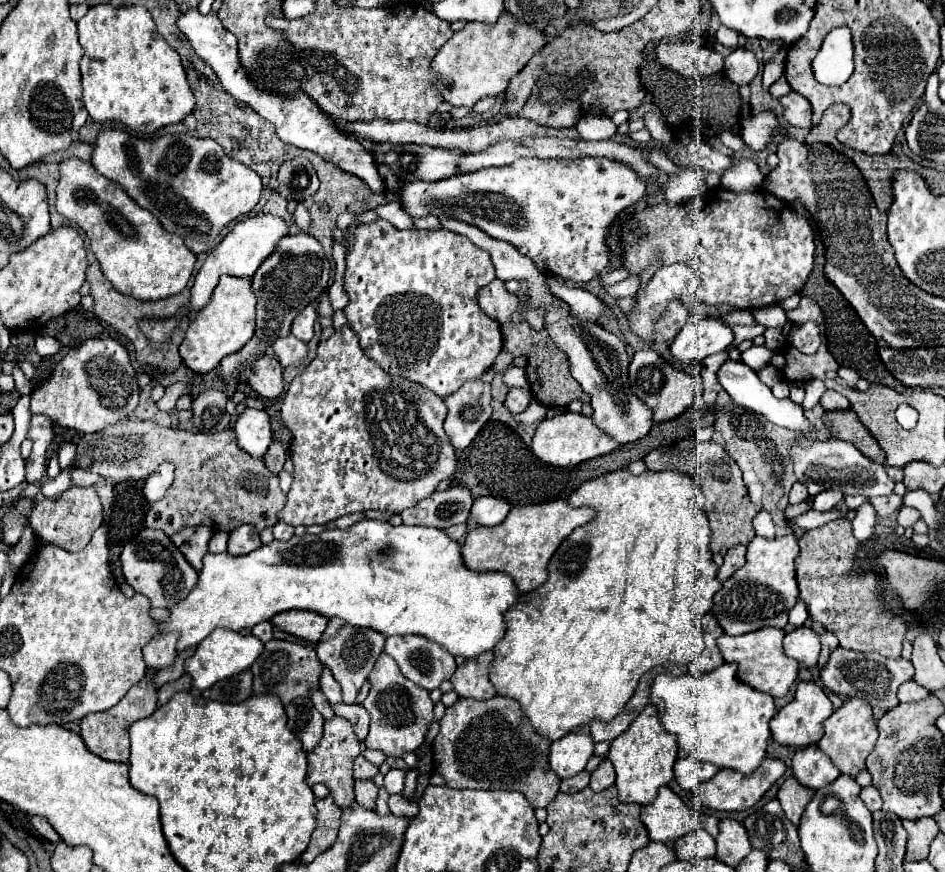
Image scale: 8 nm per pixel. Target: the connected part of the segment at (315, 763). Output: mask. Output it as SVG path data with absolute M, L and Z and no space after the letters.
M336 716L330 722L324 724L324 738L318 744L318 748L314 752L308 754L308 776L306 782L310 786L314 784L324 784L330 790L330 796L334 798L334 802L340 808L352 806L354 804L354 776L352 776L352 766L354 766L354 758L362 752L362 742L356 738L352 726L348 720Z

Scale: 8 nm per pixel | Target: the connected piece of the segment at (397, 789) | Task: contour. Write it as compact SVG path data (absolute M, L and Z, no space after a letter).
M390 770L384 776L384 788L388 790L388 794L402 794L404 792L404 778L406 778L406 770Z

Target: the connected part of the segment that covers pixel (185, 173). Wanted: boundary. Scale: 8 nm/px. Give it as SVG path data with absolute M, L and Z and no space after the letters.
M104 130L96 138L92 164L120 184L138 206L152 212L168 232L178 234L196 256L214 244L222 228L248 214L262 192L256 172L226 156L218 142L190 134L142 140L122 130Z

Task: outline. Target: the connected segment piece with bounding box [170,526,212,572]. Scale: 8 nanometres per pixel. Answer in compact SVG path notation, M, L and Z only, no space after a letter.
M192 526L182 528L170 536L174 546L186 556L186 560L194 566L194 570L202 570L202 558L208 552L208 542L212 538L212 530L208 526Z

